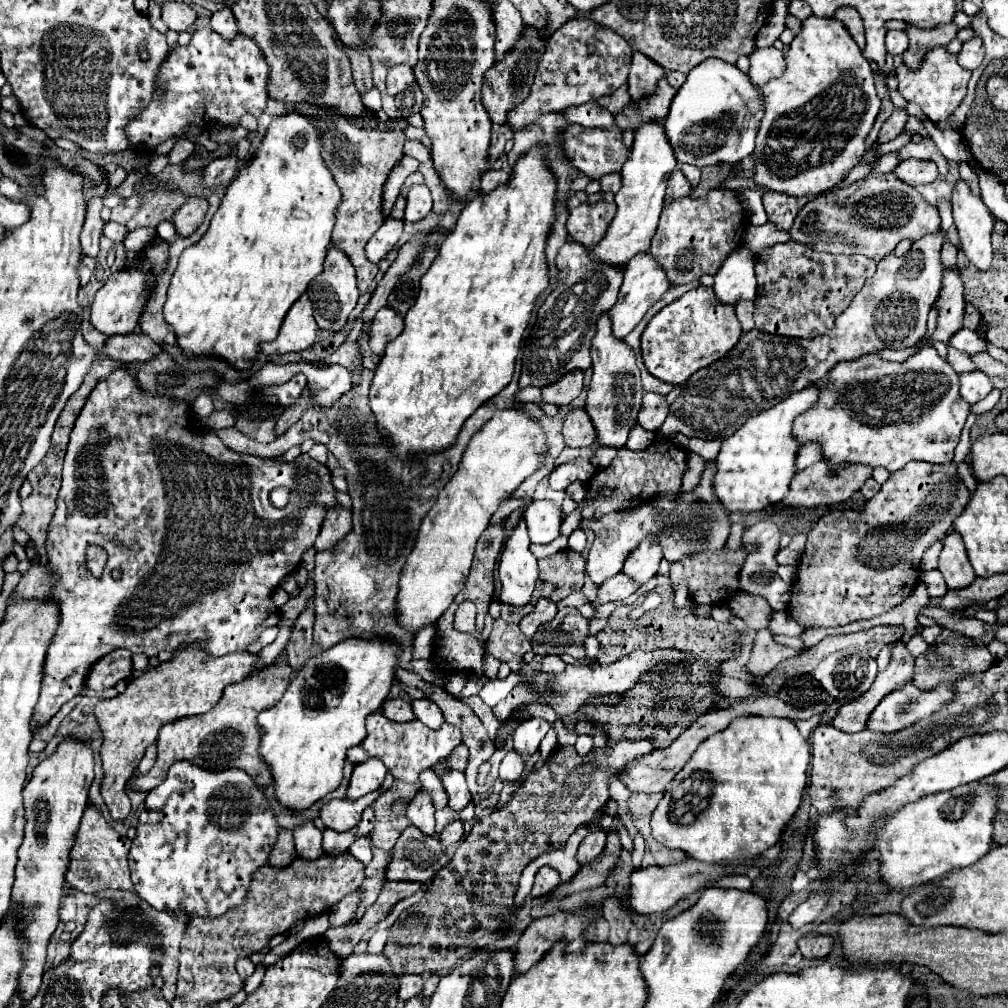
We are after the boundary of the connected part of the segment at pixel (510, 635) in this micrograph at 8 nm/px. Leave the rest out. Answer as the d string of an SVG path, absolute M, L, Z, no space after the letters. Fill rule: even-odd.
M502 618L494 620L492 634L486 644L488 654L496 654L498 660L506 660L514 674L522 676L524 654L532 650L532 640L520 632L518 624L506 624Z

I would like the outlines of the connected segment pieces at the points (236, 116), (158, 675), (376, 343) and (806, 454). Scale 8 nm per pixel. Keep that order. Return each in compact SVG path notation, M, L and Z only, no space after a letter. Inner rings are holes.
M210 26L196 30L190 46L178 46L168 54L166 62L162 62L156 78L158 90L154 92L152 104L144 108L140 116L132 120L132 124L128 124L130 146L142 144L148 150L154 150L166 138L174 138L176 134L184 132L184 128L190 124L208 128L212 124L228 126L230 122L238 122L244 114L260 118L268 100L266 78L266 60L260 56L260 50L252 40L236 34L232 44L224 44L224 40L220 40ZM164 84L168 86L166 92L160 88Z
M188 648L188 652L176 652L174 660L160 664L154 670L146 670L138 678L130 680L124 694L118 694L108 700L100 700L94 708L94 716L102 730L102 788L100 794L108 806L112 819L124 820L130 812L130 800L126 794L126 782L138 768L138 762L144 756L148 744L152 744L158 736L162 724L184 716L198 716L214 708L220 700L224 688L228 684L236 684L244 680L256 656L248 652L236 652L222 658L204 656L196 652L196 648Z
M384 306L376 312L374 322L372 322L372 332L370 332L370 348L376 356L384 354L384 348L390 340L394 340L404 328L404 318L394 312L392 308Z
M810 442L810 444L802 446L800 452L796 454L798 456L798 460L796 460L796 472L802 472L804 468L812 466L814 462L820 462L822 460L822 454L820 452L822 450L820 450L820 446L816 442Z

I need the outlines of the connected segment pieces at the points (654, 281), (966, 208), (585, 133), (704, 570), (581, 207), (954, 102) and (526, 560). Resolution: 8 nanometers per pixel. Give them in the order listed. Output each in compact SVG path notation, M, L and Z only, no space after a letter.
M650 254L648 256L636 256L636 260L632 260L632 264L628 264L628 268L624 268L624 282L620 286L618 300L608 312L610 322L612 322L612 336L618 340L624 340L624 336L634 330L634 326L662 298L662 294L668 288L670 288L670 284L664 276L664 270L652 260L652 256Z
M964 178L956 180L952 192L952 212L962 240L962 252L978 270L988 270L992 262L990 234L994 218L986 210L984 202L972 194Z
M568 124L560 134L560 150L562 150L562 158L566 158L572 168L576 168L578 172L586 174L592 180L596 180L604 174L620 172L624 160L630 154L622 144L622 132L616 126L610 126L610 128L584 128L584 126Z
M724 548L716 550L716 552L694 552L694 554L688 554L670 566L670 580L672 580L672 584L686 582L690 586L690 598L694 598L698 604L718 606L720 602L724 604L736 592L740 592L738 574L744 564L744 558L746 558L744 548L740 548L736 552L728 552Z
M600 200L598 204L590 206L586 202L574 206L570 210L566 228L574 242L590 248L600 242L600 236L606 232L606 224L612 222L612 216L616 214L616 204Z
M936 48L928 60L924 60L924 66L920 66L920 72L908 72L904 64L896 68L896 78L898 78L898 92L908 100L918 104L926 116L932 116L932 122L946 120L964 100L966 96L966 84L970 80L970 72L960 68L956 62L956 56L946 52L946 48Z
M520 520L520 524L508 536L498 572L502 582L502 592L498 596L500 602L526 606L530 602L540 570L536 556L530 552L530 538L524 520Z

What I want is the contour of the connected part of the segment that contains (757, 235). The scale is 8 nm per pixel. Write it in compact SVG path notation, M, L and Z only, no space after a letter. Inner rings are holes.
M766 222L764 226L750 226L746 230L746 236L744 236L744 246L750 250L750 252L760 252L776 242L788 242L790 240L790 234L788 232L782 232L778 230L772 222Z

